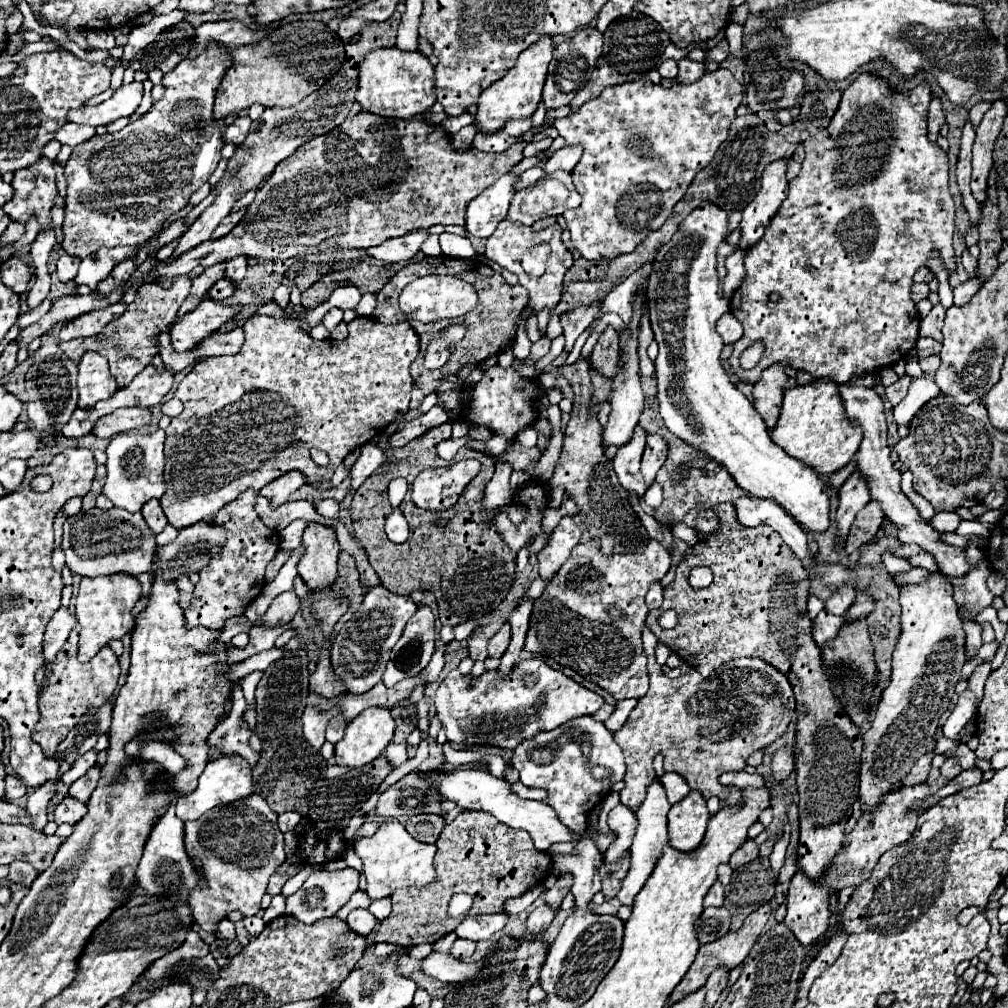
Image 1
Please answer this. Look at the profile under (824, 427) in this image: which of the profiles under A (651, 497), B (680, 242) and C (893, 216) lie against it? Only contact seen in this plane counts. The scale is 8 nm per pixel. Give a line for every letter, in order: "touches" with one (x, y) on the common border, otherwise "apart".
A: apart
B: touches (792, 456)
C: touches (827, 378)

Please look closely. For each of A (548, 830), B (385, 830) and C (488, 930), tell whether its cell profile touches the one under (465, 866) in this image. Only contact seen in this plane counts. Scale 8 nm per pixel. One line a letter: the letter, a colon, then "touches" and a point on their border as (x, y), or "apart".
A: touches (509, 827)
B: touches (425, 884)
C: touches (477, 915)

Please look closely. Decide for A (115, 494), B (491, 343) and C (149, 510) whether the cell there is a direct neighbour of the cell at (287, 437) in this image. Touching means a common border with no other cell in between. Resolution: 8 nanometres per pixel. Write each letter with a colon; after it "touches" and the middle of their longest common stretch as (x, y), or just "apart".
A: touches (163, 478)
B: touches (410, 374)
C: touches (163, 511)

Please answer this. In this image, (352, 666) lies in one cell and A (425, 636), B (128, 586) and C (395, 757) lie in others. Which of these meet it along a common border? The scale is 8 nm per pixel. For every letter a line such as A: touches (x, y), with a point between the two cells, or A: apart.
A: touches (396, 642)
B: apart
C: apart

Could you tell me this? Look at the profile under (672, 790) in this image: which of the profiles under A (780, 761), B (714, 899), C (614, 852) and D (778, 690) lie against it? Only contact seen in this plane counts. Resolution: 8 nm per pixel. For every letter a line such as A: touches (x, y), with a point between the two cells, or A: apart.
A: apart
B: apart
C: apart
D: touches (682, 776)

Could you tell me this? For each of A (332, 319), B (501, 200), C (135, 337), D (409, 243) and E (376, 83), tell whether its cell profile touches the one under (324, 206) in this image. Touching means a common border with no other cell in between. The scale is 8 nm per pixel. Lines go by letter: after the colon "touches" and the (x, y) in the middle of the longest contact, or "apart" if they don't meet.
A: apart
B: touches (482, 191)
C: touches (178, 275)
D: touches (396, 236)
E: touches (391, 117)

